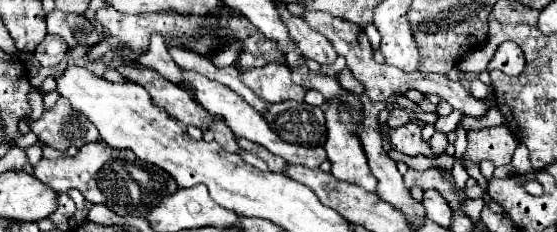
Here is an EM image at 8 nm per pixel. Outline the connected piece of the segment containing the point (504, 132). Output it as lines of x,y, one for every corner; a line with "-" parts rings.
503,124
495,128
483,128
483,130
471,130
467,132
467,152
463,158
469,158
473,162
491,160
495,166
503,166
511,162
513,150
519,144
519,140
513,136
513,132

